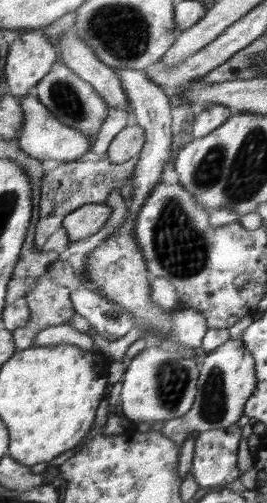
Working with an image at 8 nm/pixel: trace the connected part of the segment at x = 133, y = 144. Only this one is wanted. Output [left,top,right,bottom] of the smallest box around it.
[108,125,146,163]

